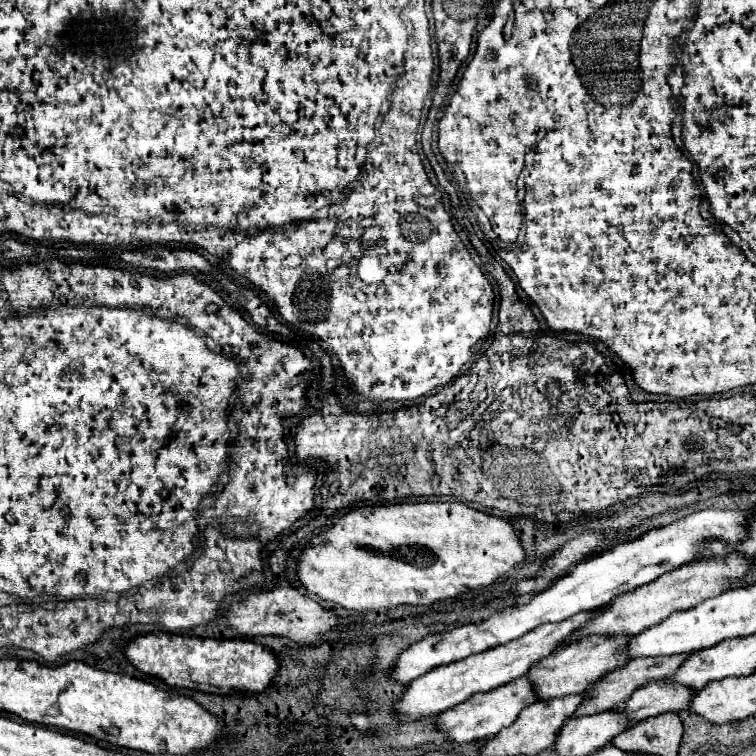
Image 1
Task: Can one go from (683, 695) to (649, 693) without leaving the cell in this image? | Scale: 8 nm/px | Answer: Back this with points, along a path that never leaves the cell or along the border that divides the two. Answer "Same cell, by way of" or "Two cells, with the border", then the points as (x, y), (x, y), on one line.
Same cell, by way of (666, 696)

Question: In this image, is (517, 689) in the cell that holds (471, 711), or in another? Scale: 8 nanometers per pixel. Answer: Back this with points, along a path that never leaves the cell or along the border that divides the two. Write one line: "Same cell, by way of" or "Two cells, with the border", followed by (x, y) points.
Same cell, by way of (475, 711), (499, 693)

